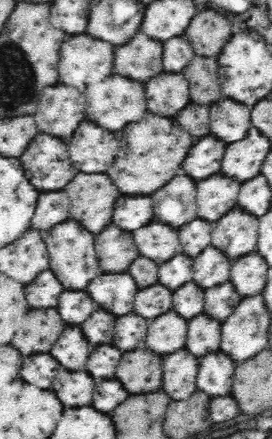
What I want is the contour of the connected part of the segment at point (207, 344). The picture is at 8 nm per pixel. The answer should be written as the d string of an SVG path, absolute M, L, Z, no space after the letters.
M195 316L188 322L186 349L197 358L219 351L221 342L221 322L205 316Z

